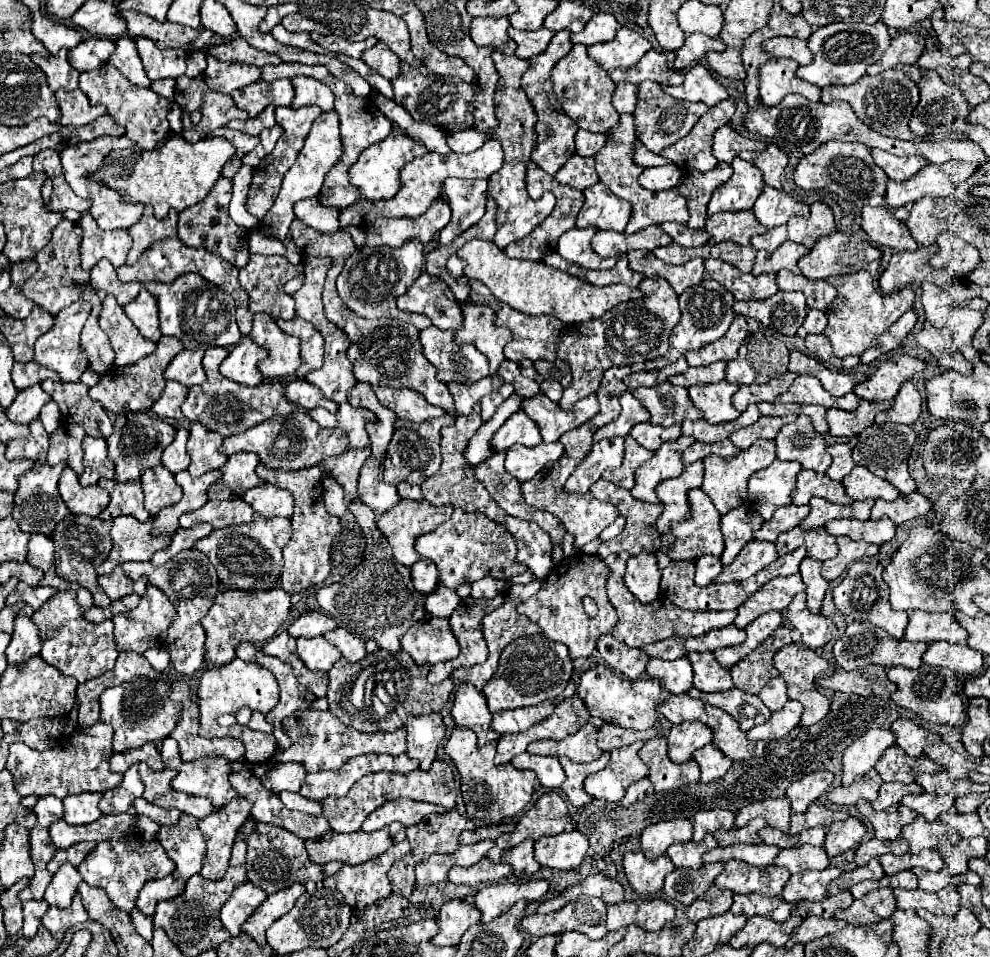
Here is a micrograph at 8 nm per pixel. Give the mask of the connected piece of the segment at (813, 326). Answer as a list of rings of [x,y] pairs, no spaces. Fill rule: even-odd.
[[[809,309],[805,323],[803,323],[803,333],[823,333],[823,329],[827,327],[827,317],[823,311],[817,309]]]

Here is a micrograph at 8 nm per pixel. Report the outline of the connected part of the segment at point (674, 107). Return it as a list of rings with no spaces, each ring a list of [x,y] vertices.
[[[645,81],[645,83],[639,85],[639,103],[637,103],[635,111],[633,111],[637,139],[649,151],[661,153],[661,149],[665,149],[667,145],[673,145],[677,139],[685,137],[707,109],[709,107],[705,103],[689,103],[689,101],[673,99],[671,95],[663,93],[661,85],[657,85],[653,81]]]

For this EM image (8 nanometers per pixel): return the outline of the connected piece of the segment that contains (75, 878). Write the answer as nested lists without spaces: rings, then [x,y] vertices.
[[[71,863],[61,865],[59,871],[53,875],[53,881],[49,883],[47,891],[45,891],[45,901],[51,907],[59,907],[59,909],[69,907],[73,895],[77,893],[77,885],[81,881],[83,879],[81,879],[79,871]]]

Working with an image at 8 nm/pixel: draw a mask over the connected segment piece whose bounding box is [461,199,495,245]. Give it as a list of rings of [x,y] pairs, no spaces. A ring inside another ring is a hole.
[[[487,199],[487,211],[485,211],[485,215],[481,217],[479,223],[475,223],[465,233],[461,233],[461,241],[463,241],[463,245],[467,241],[471,241],[471,239],[491,241],[493,235],[495,235],[495,205],[493,205],[493,199]]]

